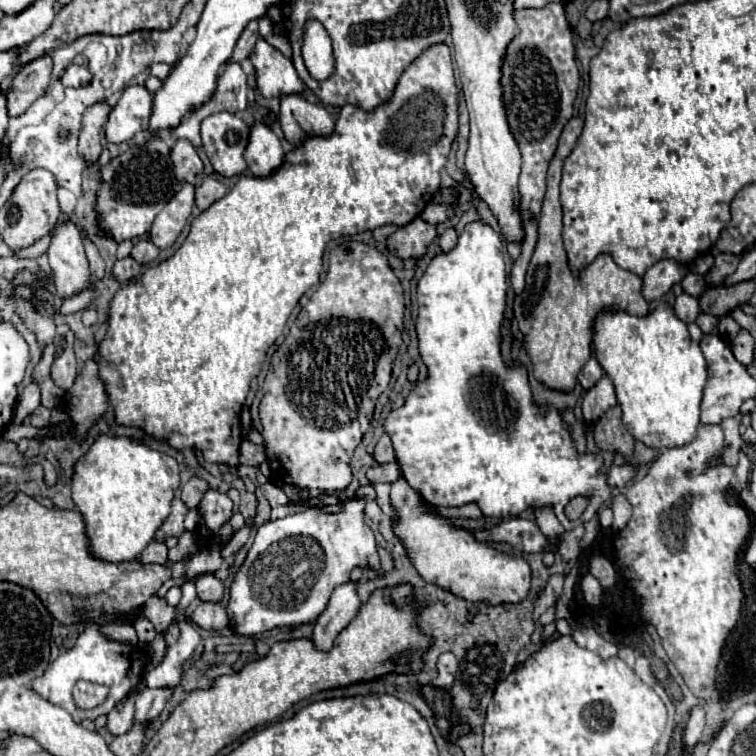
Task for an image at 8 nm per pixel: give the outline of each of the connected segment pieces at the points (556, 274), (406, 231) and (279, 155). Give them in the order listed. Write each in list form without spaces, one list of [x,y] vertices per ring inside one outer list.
[[[570,118],[560,136],[560,144],[554,160],[548,168],[548,190],[542,204],[542,212],[538,218],[538,244],[526,274],[526,288],[522,294],[514,298],[514,318],[518,320],[518,328],[524,334],[524,348],[532,360],[534,378],[542,382],[550,390],[572,392],[576,386],[576,376],[588,358],[594,354],[592,348],[592,332],[594,320],[606,310],[622,310],[634,316],[646,316],[649,304],[642,294],[642,278],[622,270],[608,254],[600,254],[576,280],[568,268],[566,252],[562,246],[562,208],[560,208],[560,176],[562,176],[562,160],[574,148],[578,136],[582,132],[582,120]]]
[[[420,216],[410,224],[398,228],[392,236],[388,236],[388,250],[398,258],[416,258],[420,260],[430,244],[436,238],[436,226],[424,222]]]
[[[254,122],[250,126],[250,142],[244,158],[254,176],[268,176],[284,162],[284,150],[278,136],[268,126]]]

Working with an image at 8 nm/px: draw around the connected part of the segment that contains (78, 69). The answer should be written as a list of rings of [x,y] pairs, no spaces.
[[[70,64],[62,76],[62,84],[72,86],[72,88],[86,86],[90,80],[92,80],[90,70],[86,66],[76,66],[76,64]]]

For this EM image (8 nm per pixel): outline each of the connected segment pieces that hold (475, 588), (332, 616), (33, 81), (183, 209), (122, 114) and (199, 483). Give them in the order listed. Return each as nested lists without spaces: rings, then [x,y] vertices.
[[[398,478],[392,484],[392,506],[396,506],[398,510],[398,518],[396,518],[396,534],[402,538],[416,570],[422,574],[424,580],[438,584],[442,588],[448,588],[450,592],[454,592],[456,596],[464,598],[464,600],[484,600],[490,604],[500,604],[500,602],[520,602],[528,590],[530,590],[530,568],[522,558],[512,558],[512,556],[504,556],[498,550],[490,548],[488,544],[480,544],[472,538],[472,534],[464,528],[456,528],[452,522],[444,520],[442,516],[430,512],[424,504],[422,504],[422,496],[412,490],[408,486],[408,482],[404,478]]]
[[[344,582],[342,586],[336,586],[330,594],[328,608],[318,616],[316,628],[312,634],[314,644],[320,650],[330,650],[334,644],[334,638],[352,622],[360,608],[360,598],[356,592],[356,582]]]
[[[48,54],[24,64],[12,78],[12,86],[6,92],[8,114],[10,116],[24,114],[26,108],[46,92],[50,74],[52,74],[52,58]]]
[[[184,184],[154,218],[150,226],[150,242],[154,242],[154,246],[158,246],[160,250],[170,248],[176,242],[178,234],[182,232],[184,224],[188,222],[192,206],[194,206],[194,186]]]
[[[130,86],[122,92],[106,122],[106,140],[118,144],[134,138],[148,122],[152,110],[152,94],[144,86]]]
[[[190,478],[184,486],[182,486],[182,500],[188,508],[196,508],[204,496],[204,492],[208,490],[208,482],[202,478]]]

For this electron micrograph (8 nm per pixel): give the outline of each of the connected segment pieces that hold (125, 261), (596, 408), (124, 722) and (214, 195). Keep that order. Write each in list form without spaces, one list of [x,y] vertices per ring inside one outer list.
[[[122,258],[122,260],[116,260],[114,268],[112,268],[112,276],[118,280],[118,282],[128,282],[132,278],[138,278],[142,274],[142,266],[134,260],[134,258]]]
[[[602,376],[600,382],[584,394],[584,402],[582,402],[584,420],[586,422],[596,422],[612,406],[616,406],[614,384],[608,376]]]
[[[130,694],[130,698],[124,698],[122,702],[118,702],[118,706],[114,706],[114,710],[108,714],[106,728],[114,736],[120,736],[132,728],[132,722],[134,722],[134,694]]]
[[[206,176],[202,186],[196,188],[196,206],[200,210],[206,210],[210,204],[214,204],[216,200],[220,200],[224,194],[228,192],[228,186],[222,184],[220,180],[216,180],[214,176]]]

